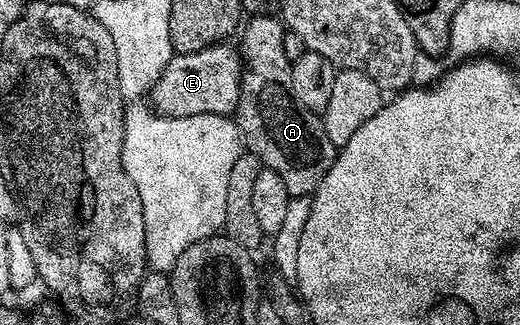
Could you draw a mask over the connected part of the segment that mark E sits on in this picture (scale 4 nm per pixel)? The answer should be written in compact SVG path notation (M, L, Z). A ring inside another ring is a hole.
M224 42L209 46L200 52L172 55L149 93L154 111L160 116L176 118L231 116L239 101L243 65L238 51L229 45L230 43Z

